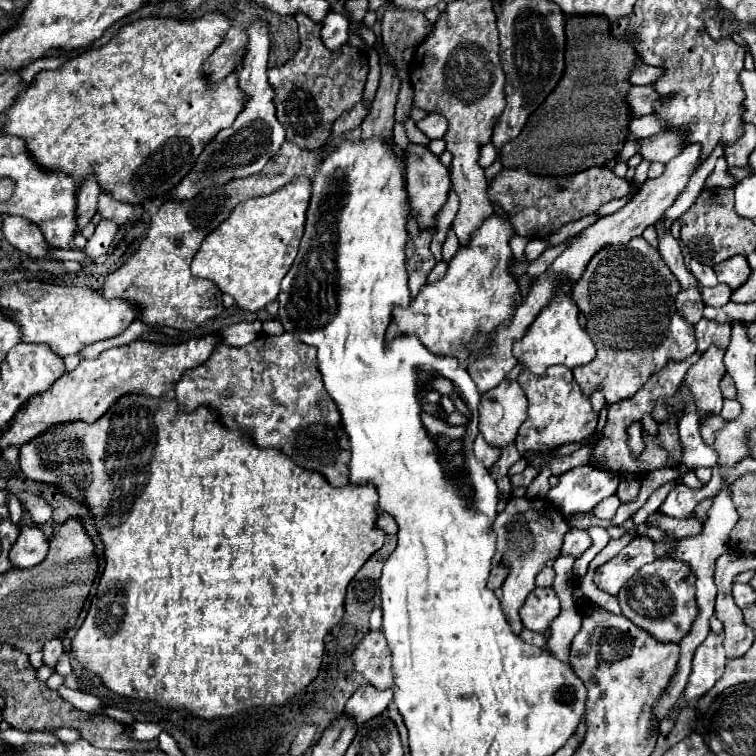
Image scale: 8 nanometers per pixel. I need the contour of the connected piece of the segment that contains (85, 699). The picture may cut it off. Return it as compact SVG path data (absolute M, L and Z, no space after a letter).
M64 684L58 688L58 692L60 692L60 696L62 696L66 702L70 702L74 708L84 710L84 712L94 712L94 710L104 710L104 708L106 708L106 704L98 702L92 694L82 694L80 690L70 690L70 688L64 686Z

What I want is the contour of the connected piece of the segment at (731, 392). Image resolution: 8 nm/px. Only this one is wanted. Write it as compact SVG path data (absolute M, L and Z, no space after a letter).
M726 374L724 378L722 378L722 382L720 382L720 388L722 388L722 394L724 394L724 398L730 398L730 400L736 400L736 384L734 384L734 380Z

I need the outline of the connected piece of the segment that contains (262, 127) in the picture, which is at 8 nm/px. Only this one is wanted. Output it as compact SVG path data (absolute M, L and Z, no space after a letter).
M256 16L252 24L246 28L248 32L248 44L242 58L242 68L238 72L240 88L250 96L246 100L244 110L238 114L234 124L226 130L220 130L214 140L204 148L200 158L196 160L196 166L184 176L184 180L168 194L176 200L188 200L194 198L204 186L228 182L232 178L246 178L250 174L258 174L266 162L280 150L284 144L284 128L274 116L274 90L272 84L266 78L268 70L268 52L270 52L270 24Z

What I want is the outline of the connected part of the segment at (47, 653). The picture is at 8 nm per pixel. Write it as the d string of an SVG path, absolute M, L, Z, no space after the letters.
M52 638L52 640L48 640L48 642L44 644L42 652L44 652L44 664L48 664L48 666L56 666L58 658L64 654L62 640L60 640L60 638Z

